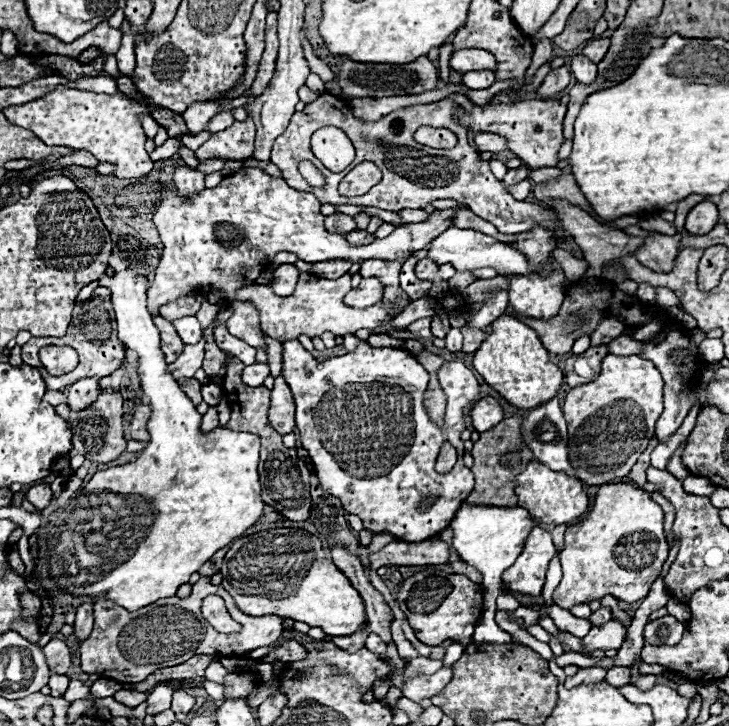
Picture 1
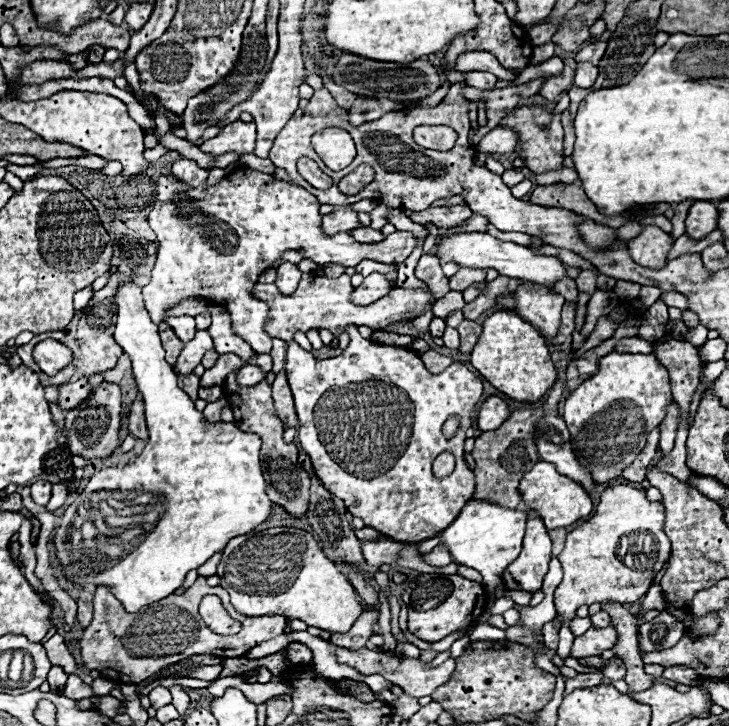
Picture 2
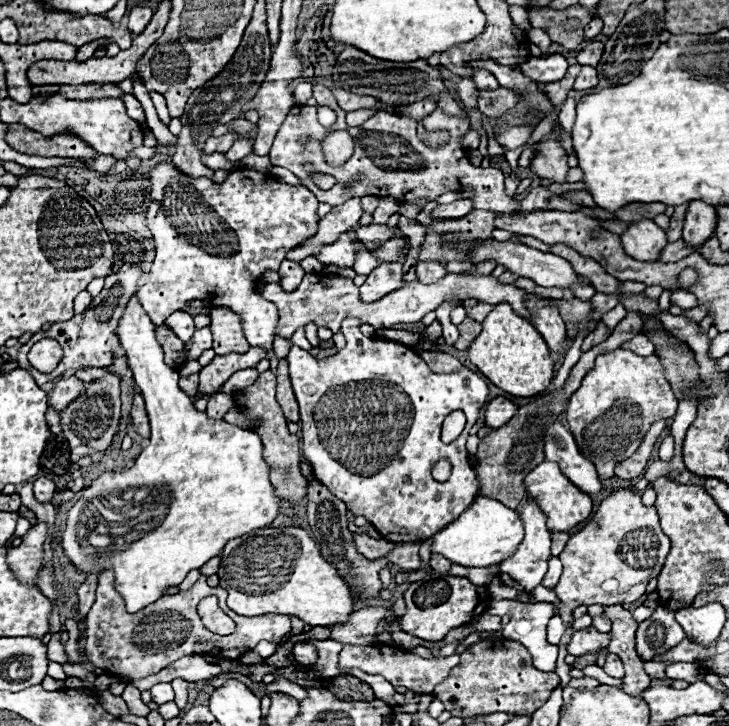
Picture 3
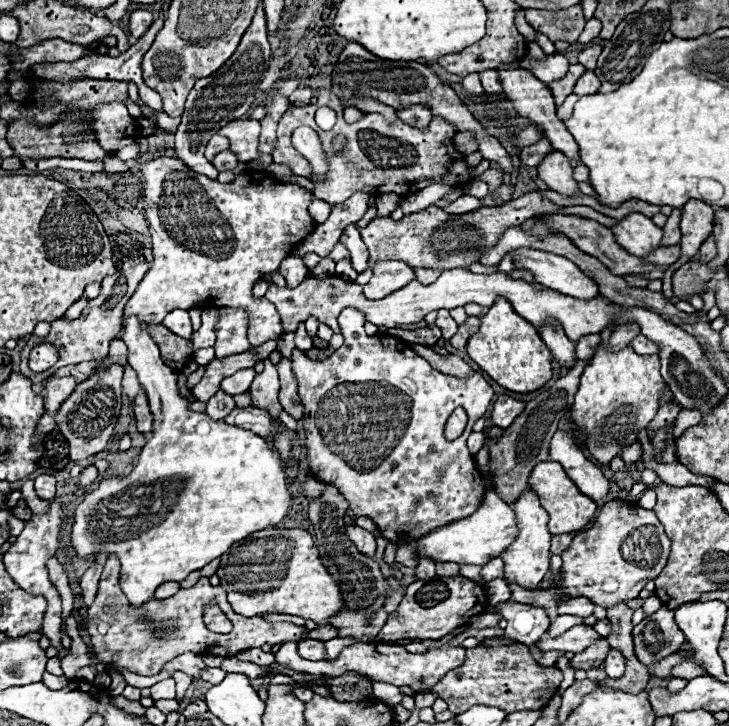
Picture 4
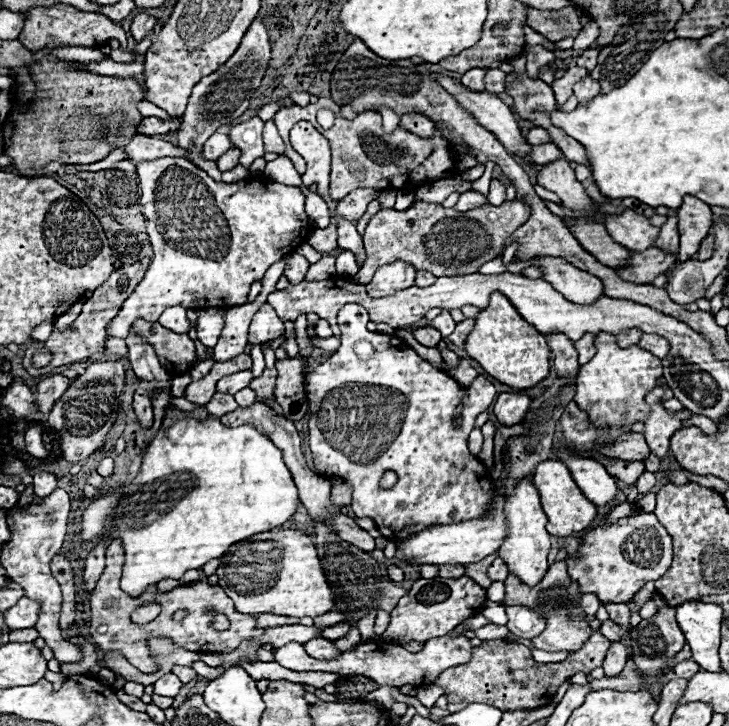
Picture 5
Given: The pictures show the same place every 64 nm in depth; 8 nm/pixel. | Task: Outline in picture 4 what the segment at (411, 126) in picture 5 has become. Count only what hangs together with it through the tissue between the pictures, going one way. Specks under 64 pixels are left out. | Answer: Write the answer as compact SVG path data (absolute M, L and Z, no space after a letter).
M414 104L414 106L408 106L408 108L398 110L398 118L404 120L406 124L418 128L418 130L426 130L428 128L428 122L432 118L432 112L430 112L430 106Z

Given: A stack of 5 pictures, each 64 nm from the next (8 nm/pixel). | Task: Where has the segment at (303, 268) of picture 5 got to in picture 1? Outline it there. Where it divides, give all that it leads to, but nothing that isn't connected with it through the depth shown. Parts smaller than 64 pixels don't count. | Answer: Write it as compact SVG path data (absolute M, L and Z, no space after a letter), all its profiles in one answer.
M282 264L274 270L272 278L274 278L274 282L270 286L272 286L274 294L290 296L294 292L296 282L298 282L298 270L294 268L294 264Z

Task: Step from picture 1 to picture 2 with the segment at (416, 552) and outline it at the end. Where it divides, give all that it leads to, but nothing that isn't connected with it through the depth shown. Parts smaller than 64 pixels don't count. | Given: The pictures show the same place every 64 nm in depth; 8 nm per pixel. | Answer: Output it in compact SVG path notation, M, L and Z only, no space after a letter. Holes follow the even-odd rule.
M382 540L382 542L364 542L362 554L370 566L382 566L382 564L394 564L400 558L402 542L394 540ZM436 546L436 548L430 550L428 554L424 554L422 560L424 560L426 564L430 564L430 566L446 566L446 564L452 562L450 554L446 554L446 550L442 550L442 546Z

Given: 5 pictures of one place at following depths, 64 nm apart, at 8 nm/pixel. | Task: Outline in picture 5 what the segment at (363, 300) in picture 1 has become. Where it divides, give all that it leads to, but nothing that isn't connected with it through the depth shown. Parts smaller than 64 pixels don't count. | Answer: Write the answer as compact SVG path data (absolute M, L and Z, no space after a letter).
M398 260L378 268L372 282L366 284L366 292L372 298L384 298L394 292L410 288L414 284L414 276L416 276L416 268Z

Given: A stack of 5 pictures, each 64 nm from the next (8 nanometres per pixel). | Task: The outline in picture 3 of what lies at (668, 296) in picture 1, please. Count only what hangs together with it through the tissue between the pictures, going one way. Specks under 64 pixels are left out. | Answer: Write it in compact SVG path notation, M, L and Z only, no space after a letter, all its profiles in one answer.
M674 290L674 292L672 292L672 296L670 296L670 304L672 304L672 306L680 306L680 308L688 310L688 308L694 308L694 306L696 306L696 298L694 298L694 294L690 294L690 292Z

